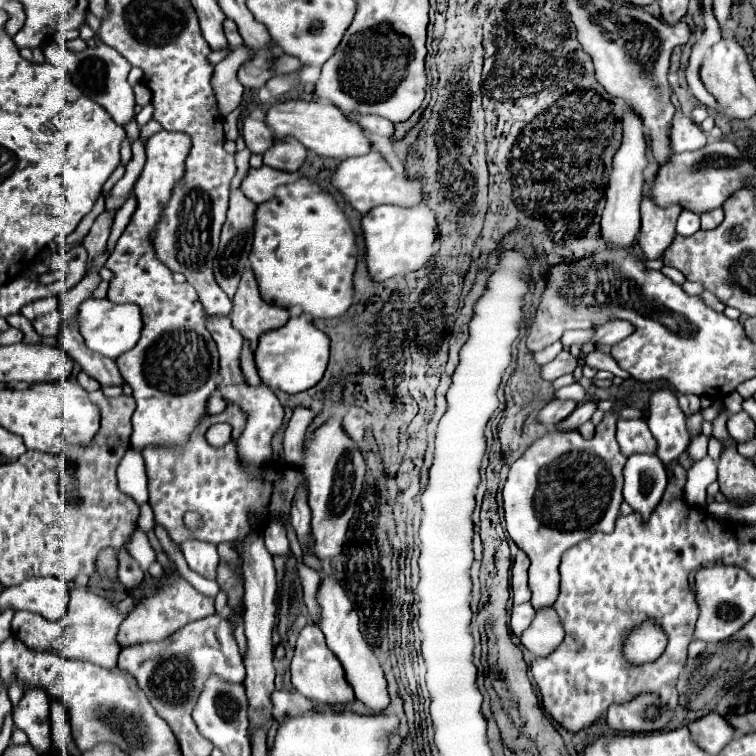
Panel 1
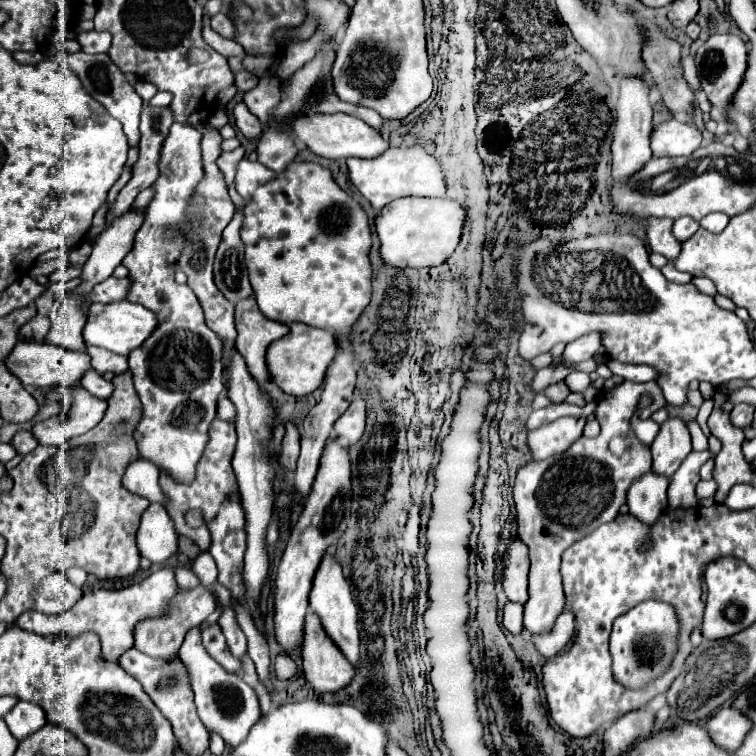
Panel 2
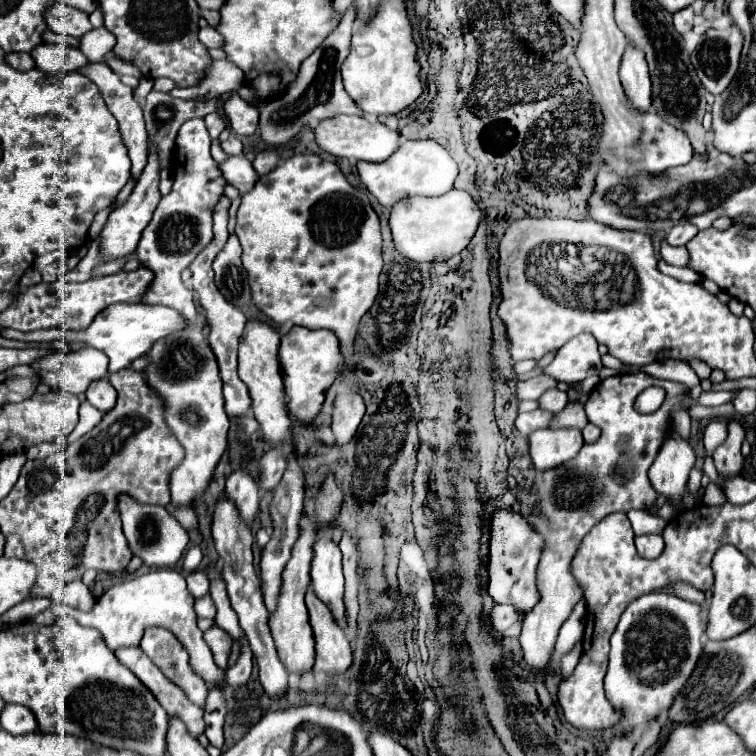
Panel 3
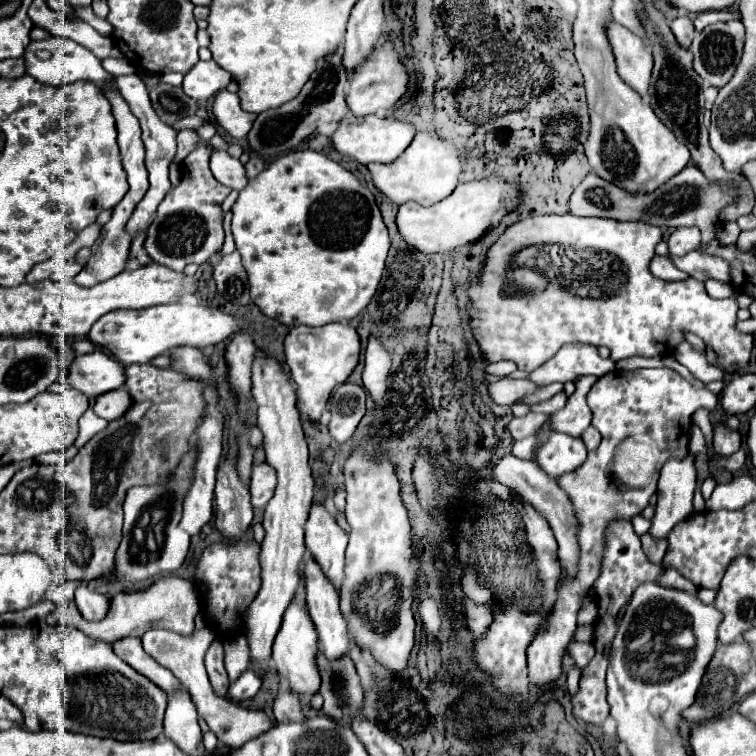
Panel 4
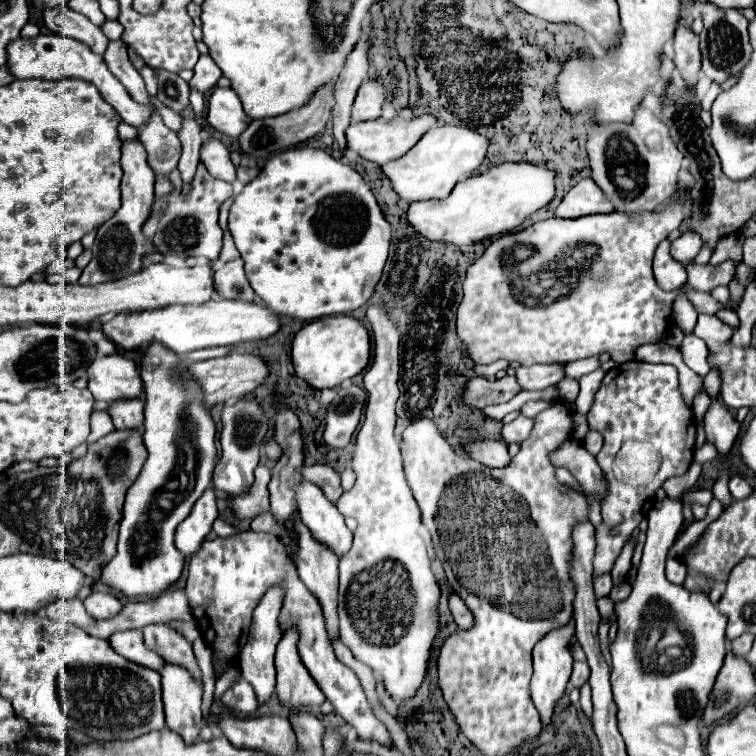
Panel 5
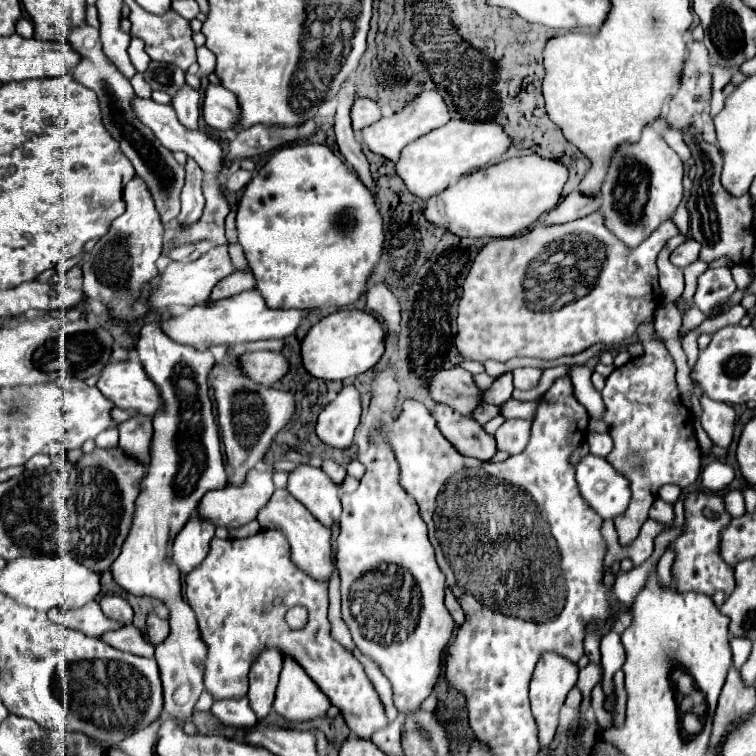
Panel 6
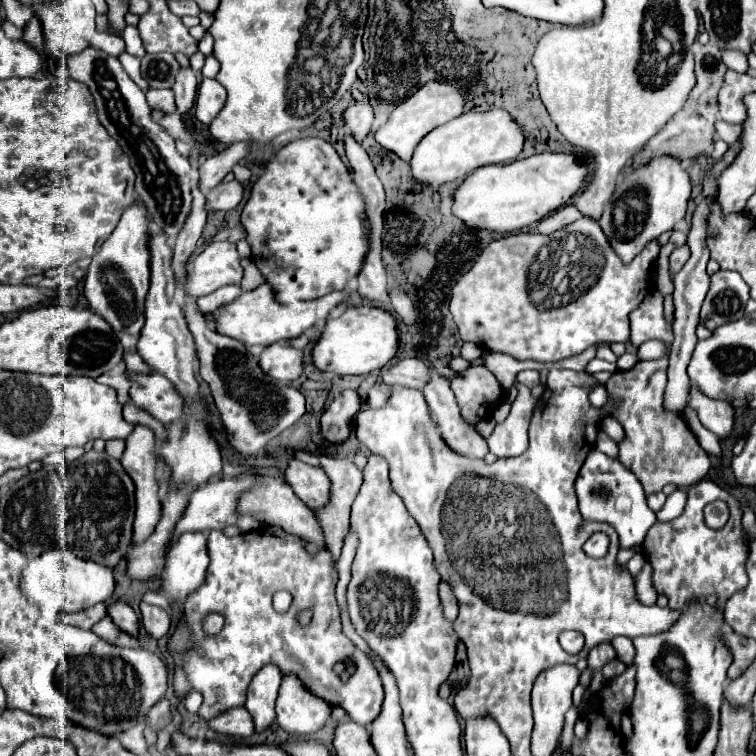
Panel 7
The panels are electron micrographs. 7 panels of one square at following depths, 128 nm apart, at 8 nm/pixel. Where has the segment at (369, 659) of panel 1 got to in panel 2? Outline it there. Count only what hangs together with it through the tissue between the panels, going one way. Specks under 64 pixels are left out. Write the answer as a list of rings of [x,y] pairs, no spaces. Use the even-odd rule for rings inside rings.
[[[324,554],[312,582],[312,592],[310,592],[310,610],[316,612],[322,620],[324,630],[328,636],[338,644],[338,648],[344,652],[344,656],[358,668],[360,662],[360,638],[358,638],[358,606],[350,596],[350,586],[344,580],[342,568],[338,560],[330,554]]]

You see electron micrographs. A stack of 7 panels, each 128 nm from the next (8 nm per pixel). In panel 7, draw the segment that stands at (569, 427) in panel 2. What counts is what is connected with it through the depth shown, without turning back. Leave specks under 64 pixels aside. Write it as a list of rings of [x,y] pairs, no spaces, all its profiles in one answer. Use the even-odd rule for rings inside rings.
[[[594,450],[586,458],[580,470],[576,480],[576,494],[584,520],[606,522],[614,526],[619,535],[621,549],[642,544],[648,528],[656,522],[656,514],[648,508],[638,478],[630,470],[626,470],[618,460],[604,456],[598,450]]]

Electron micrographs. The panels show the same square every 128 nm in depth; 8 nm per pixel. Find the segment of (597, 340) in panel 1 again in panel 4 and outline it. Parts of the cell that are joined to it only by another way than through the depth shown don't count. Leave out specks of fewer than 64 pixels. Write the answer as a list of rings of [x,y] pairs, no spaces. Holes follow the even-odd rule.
[[[566,344],[552,360],[532,370],[528,380],[538,386],[546,386],[552,382],[572,382],[584,374],[600,378],[612,372],[614,364],[616,362],[612,358],[600,358],[598,350],[590,344]]]

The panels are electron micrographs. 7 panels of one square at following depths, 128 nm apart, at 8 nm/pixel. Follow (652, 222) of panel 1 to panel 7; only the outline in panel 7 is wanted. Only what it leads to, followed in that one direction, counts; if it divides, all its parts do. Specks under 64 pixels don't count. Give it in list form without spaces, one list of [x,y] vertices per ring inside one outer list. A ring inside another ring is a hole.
[[[716,272],[700,312],[700,322],[706,328],[716,330],[726,322],[738,320],[740,312],[744,316],[744,308],[750,298],[748,290],[748,284],[738,276],[738,272]]]

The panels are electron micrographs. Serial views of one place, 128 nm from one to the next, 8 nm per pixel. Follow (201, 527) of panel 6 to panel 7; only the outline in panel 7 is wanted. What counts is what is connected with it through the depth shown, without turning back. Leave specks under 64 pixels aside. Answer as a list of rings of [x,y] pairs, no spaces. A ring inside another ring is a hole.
[[[186,532],[166,554],[166,566],[162,570],[162,592],[170,604],[184,602],[192,592],[196,592],[208,570],[206,534]]]

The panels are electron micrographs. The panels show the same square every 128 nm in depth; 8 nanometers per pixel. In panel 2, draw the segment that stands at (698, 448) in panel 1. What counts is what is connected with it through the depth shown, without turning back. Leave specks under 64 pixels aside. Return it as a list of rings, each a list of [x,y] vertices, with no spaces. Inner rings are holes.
[[[690,452],[688,458],[678,468],[676,476],[672,476],[668,486],[668,506],[670,508],[692,508],[698,506],[694,488],[700,480],[698,472],[702,464],[710,458],[710,452]]]

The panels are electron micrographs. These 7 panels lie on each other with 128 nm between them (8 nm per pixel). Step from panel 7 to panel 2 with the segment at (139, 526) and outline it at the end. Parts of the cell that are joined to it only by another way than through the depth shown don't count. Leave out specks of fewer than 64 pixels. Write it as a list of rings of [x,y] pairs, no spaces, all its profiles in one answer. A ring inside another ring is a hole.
[[[96,370],[86,372],[84,378],[80,380],[80,386],[82,386],[84,390],[88,390],[92,396],[100,398],[100,400],[108,400],[108,396],[112,396],[112,392],[114,392],[112,382],[104,380]]]

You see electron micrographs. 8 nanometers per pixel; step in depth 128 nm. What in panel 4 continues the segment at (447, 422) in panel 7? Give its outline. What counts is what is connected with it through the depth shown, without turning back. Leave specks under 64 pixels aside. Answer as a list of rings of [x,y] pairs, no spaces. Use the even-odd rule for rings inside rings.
[[[506,454],[506,456],[498,458],[498,460],[494,462],[494,466],[492,466],[492,472],[494,472],[494,478],[496,478],[498,482],[502,482],[502,484],[506,484],[508,488],[516,490],[516,492],[522,496],[524,502],[532,504],[538,512],[542,512],[542,514],[548,518],[548,522],[550,522],[550,526],[552,526],[552,530],[554,530],[554,536],[556,536],[556,540],[558,540],[558,546],[560,546],[558,556],[560,556],[562,568],[564,568],[564,572],[566,572],[568,578],[576,576],[578,556],[580,556],[580,544],[578,544],[578,540],[576,540],[576,532],[578,532],[578,528],[580,528],[580,522],[578,522],[578,518],[576,518],[576,510],[574,510],[574,506],[572,506],[572,500],[568,500],[568,496],[564,496],[564,492],[562,492],[562,488],[558,486],[558,482],[556,482],[554,478],[546,476],[546,472],[540,470],[536,462],[532,462],[532,460],[520,460],[520,458],[512,456],[512,454]]]

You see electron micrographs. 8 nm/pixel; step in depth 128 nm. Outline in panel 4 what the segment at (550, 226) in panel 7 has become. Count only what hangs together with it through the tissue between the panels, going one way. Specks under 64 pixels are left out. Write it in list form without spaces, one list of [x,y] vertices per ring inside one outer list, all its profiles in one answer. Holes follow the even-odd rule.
[[[686,166],[680,174],[670,178],[662,188],[658,188],[654,194],[628,194],[626,190],[602,180],[594,172],[590,172],[572,192],[568,202],[568,212],[576,216],[600,216],[600,218],[614,218],[614,220],[644,220],[648,224],[660,226],[660,228],[678,228],[678,226],[696,226],[702,232],[702,250],[714,240],[716,224],[718,224],[718,212],[730,204],[734,198],[732,190],[728,186],[720,186],[716,182],[708,182],[708,178],[702,176],[702,172],[694,166]]]

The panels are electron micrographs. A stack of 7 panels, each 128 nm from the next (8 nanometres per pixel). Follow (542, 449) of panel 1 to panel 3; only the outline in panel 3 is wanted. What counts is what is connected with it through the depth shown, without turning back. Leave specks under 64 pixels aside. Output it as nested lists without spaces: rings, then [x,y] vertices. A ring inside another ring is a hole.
[[[636,372],[636,374],[616,374],[616,376],[610,376],[606,380],[602,380],[588,396],[586,400],[586,414],[588,414],[588,420],[592,424],[596,424],[600,430],[602,430],[602,436],[598,438],[596,444],[584,444],[580,454],[558,466],[558,468],[552,468],[552,470],[546,470],[546,472],[538,472],[536,474],[536,480],[534,480],[534,492],[540,496],[540,514],[542,516],[528,516],[528,522],[544,536],[546,540],[546,548],[544,548],[544,554],[540,558],[540,566],[538,566],[538,588],[540,588],[540,602],[536,604],[536,608],[532,608],[524,618],[522,618],[522,634],[520,634],[520,646],[522,646],[522,652],[524,652],[524,660],[530,668],[536,668],[536,670],[542,670],[548,666],[550,658],[552,658],[552,650],[554,650],[554,644],[556,644],[556,636],[560,632],[560,626],[568,620],[568,616],[572,614],[574,606],[582,600],[582,588],[580,584],[576,582],[576,578],[572,576],[572,560],[576,556],[576,550],[580,546],[580,540],[592,530],[594,524],[598,524],[604,516],[612,514],[612,512],[628,512],[630,508],[634,510],[646,510],[648,506],[654,504],[656,500],[656,492],[644,492],[644,488],[652,488],[650,480],[648,480],[648,470],[660,450],[660,446],[664,444],[664,440],[670,436],[670,420],[672,420],[672,408],[676,404],[680,404],[680,396],[682,392],[686,392],[686,398],[688,398],[688,408],[694,406],[694,404],[700,404],[700,406],[720,406],[720,404],[726,404],[726,402],[732,402],[732,398],[736,396],[736,392],[714,392],[714,390],[708,390],[708,392],[702,392],[698,400],[694,400],[690,396],[690,390],[688,386],[682,390],[682,386],[676,386],[678,382],[674,380],[660,380],[660,378],[654,378],[650,374],[644,374],[644,372]],[[648,386],[662,386],[666,390],[666,400],[662,402],[662,406],[652,412],[652,414],[640,414],[634,410],[634,400],[636,396],[646,390]],[[664,408],[670,410],[670,416],[664,416]],[[668,418],[668,420],[664,420]],[[620,440],[626,440],[626,448],[628,448],[628,456],[624,456],[624,448],[620,448]]]

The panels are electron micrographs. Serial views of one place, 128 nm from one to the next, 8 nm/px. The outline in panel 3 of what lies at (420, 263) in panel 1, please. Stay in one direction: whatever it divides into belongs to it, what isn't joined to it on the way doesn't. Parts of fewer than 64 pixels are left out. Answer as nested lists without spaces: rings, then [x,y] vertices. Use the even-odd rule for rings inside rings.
[[[454,188],[448,194],[436,198],[412,196],[400,200],[396,206],[392,206],[390,230],[400,254],[416,262],[436,262],[448,260],[458,252],[462,252],[468,246],[470,238],[474,236],[480,220],[482,210],[472,200],[472,196],[464,190]]]

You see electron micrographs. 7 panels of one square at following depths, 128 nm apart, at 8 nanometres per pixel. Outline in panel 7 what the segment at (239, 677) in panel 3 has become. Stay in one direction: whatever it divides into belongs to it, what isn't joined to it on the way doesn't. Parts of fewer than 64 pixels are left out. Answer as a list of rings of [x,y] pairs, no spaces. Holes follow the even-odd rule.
[[[232,708],[232,710],[220,714],[218,718],[212,718],[208,724],[214,732],[222,732],[228,736],[246,738],[254,732],[254,724],[252,724],[252,718],[246,708]]]

